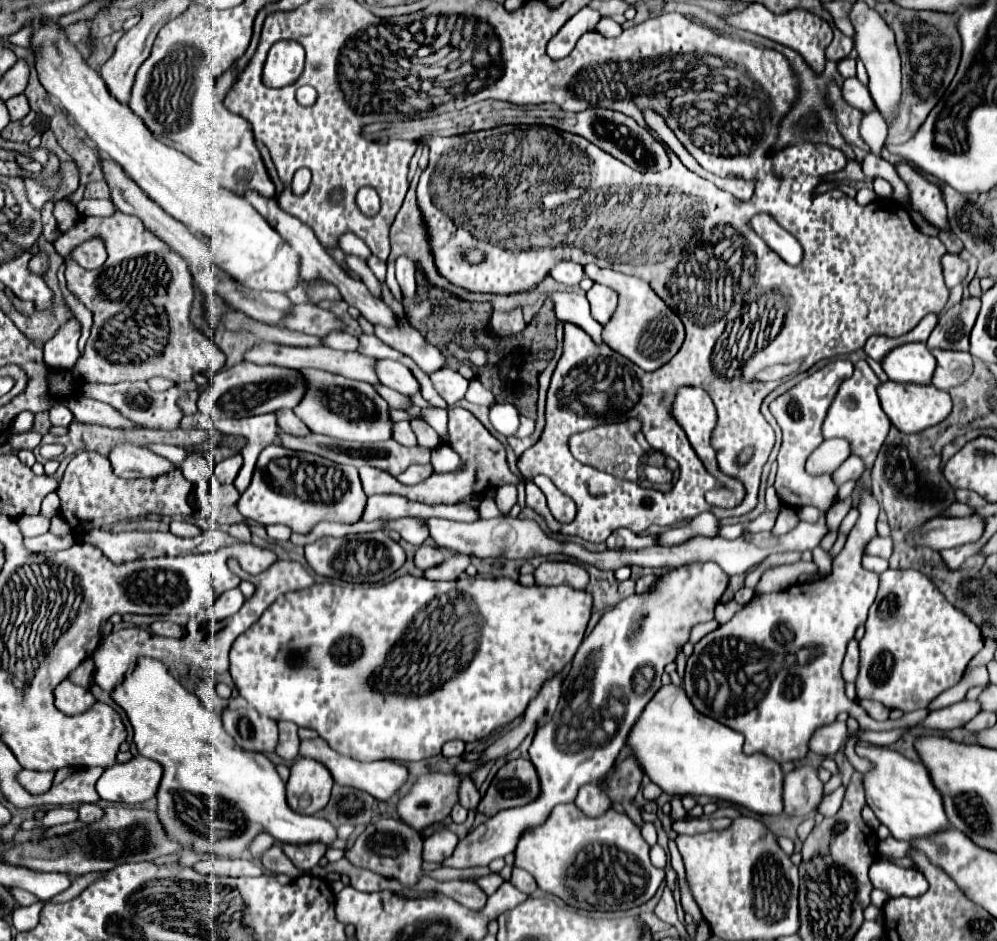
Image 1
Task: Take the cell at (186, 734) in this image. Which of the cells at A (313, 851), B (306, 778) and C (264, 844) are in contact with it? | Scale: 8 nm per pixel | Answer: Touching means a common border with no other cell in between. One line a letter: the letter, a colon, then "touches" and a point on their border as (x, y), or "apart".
A: touches (306, 843)
B: touches (291, 807)
C: touches (262, 832)

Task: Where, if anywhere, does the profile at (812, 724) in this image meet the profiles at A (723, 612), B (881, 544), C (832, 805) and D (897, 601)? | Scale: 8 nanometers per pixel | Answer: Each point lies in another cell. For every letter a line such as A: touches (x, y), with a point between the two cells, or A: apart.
A: touches (733, 615)
B: touches (868, 542)
C: apart
D: touches (873, 601)

